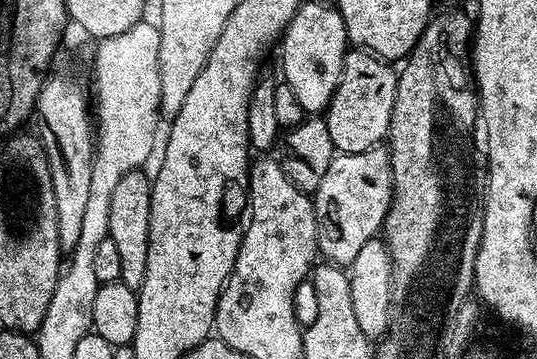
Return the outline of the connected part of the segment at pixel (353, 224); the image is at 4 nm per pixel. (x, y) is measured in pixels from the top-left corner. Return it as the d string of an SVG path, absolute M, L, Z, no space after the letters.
M384 146L362 150L362 154L338 154L330 162L326 174L315 181L312 205L316 211L316 247L325 261L350 266L366 242L377 239L384 227L388 206L392 201L392 158Z

